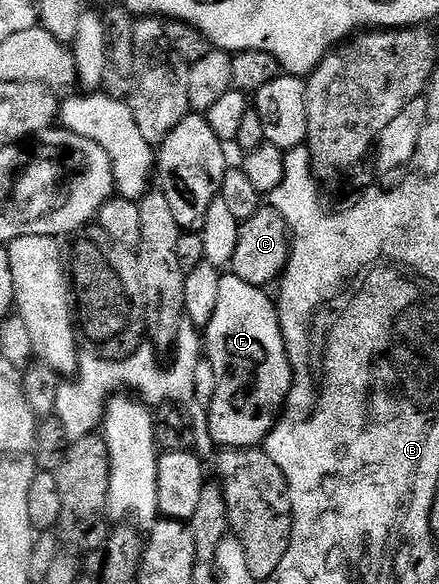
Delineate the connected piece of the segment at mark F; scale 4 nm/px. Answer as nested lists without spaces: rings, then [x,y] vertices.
[[[232,274],[223,275],[216,314],[204,329],[204,356],[216,370],[216,394],[208,405],[210,436],[223,449],[265,445],[266,435],[277,424],[294,381],[278,309],[266,294]]]

